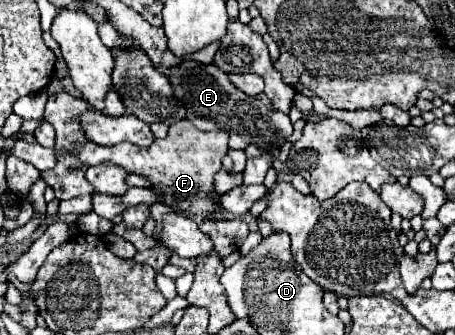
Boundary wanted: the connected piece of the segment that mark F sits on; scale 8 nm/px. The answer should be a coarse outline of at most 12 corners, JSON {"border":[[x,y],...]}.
{"border":[[189,120],[147,148],[87,142],[89,166],[111,160],[149,178],[177,212],[211,218],[227,130]]}

